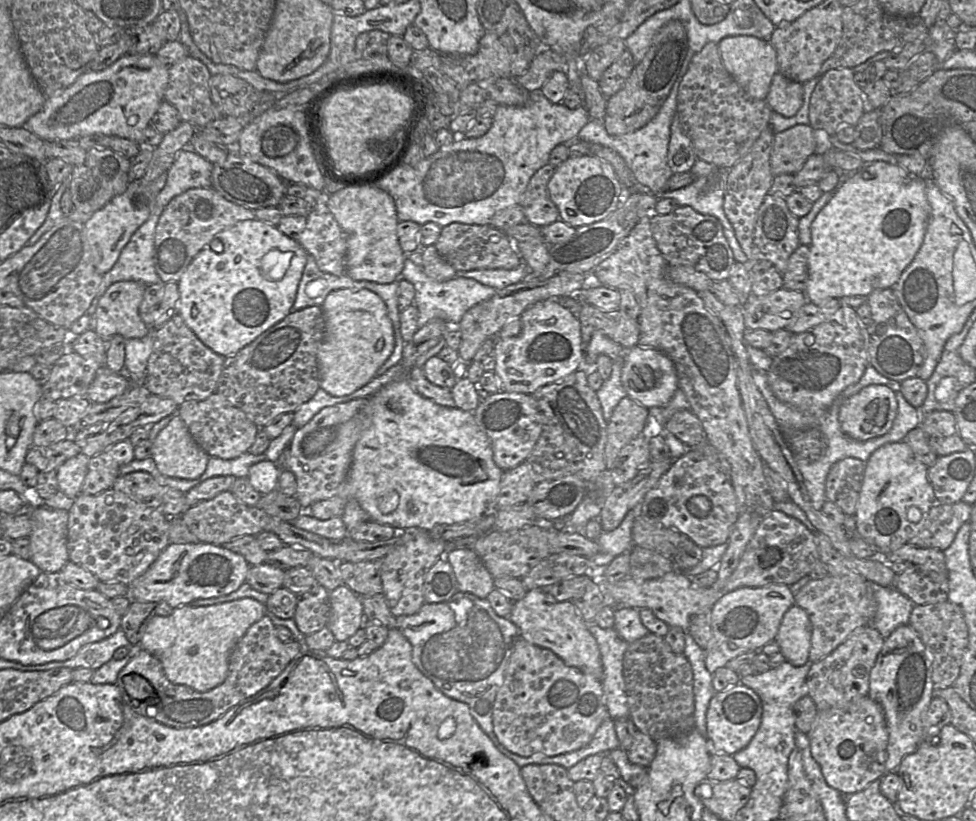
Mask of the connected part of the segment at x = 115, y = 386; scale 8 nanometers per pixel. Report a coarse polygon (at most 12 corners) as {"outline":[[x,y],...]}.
{"outline":[[105,366],[86,397],[106,403],[122,395],[130,379]]}

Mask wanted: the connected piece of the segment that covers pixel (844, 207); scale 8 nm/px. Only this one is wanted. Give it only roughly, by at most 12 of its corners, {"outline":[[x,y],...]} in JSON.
{"outline":[[864,164],[811,227],[809,302],[892,288],[927,181]]}

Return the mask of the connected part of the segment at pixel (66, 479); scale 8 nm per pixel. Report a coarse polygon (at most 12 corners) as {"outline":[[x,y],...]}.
{"outline":[[83,453],[57,469],[58,490],[81,494],[90,458]]}

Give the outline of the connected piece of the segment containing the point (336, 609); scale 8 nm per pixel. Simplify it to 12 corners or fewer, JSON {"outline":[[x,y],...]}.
{"outline":[[345,584],[330,592],[327,627],[336,641],[363,628],[361,597]]}

